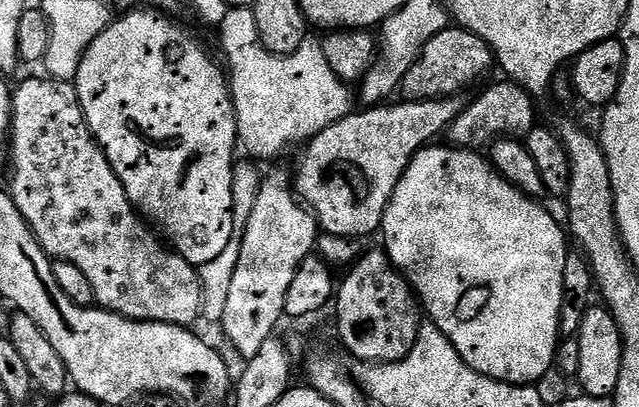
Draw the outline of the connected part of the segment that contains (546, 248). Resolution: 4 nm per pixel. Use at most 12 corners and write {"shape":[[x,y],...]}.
{"shape":[[427,146],[380,236],[472,370],[534,386],[568,232]]}

